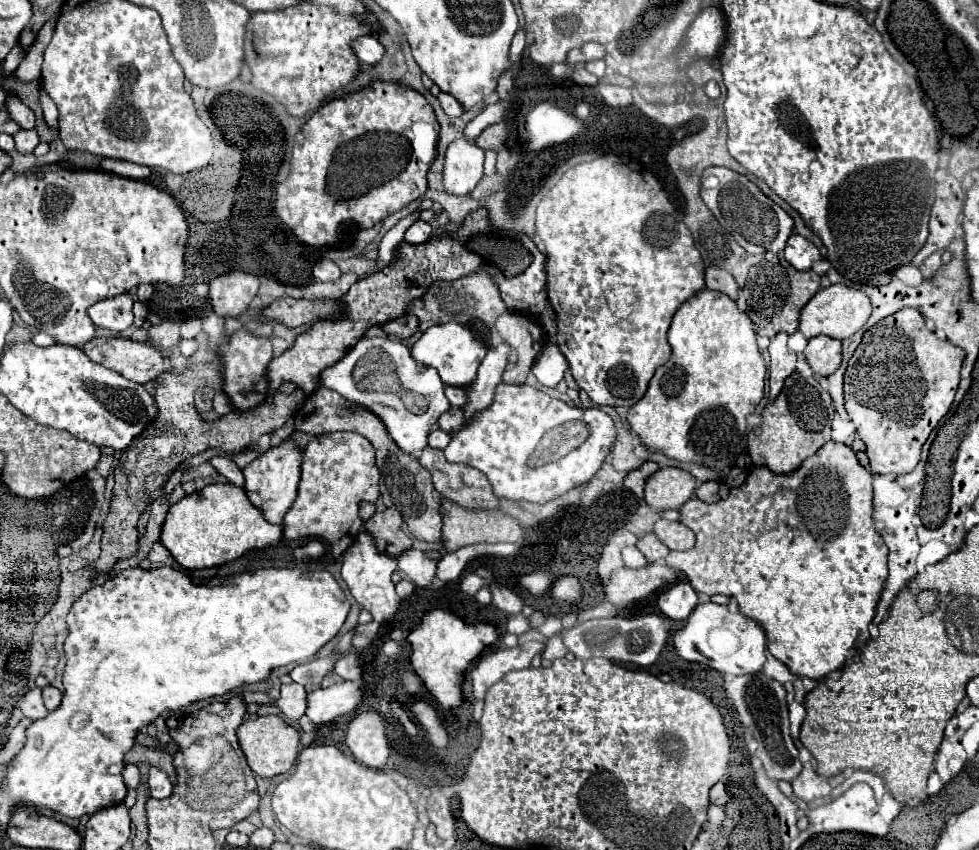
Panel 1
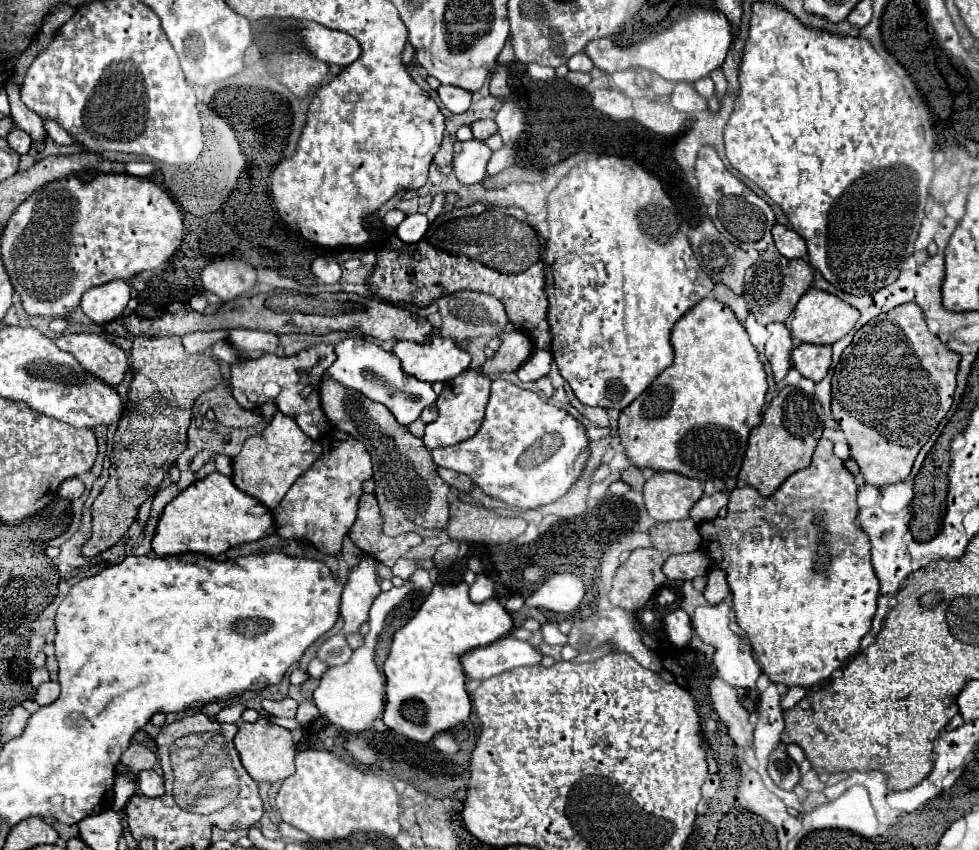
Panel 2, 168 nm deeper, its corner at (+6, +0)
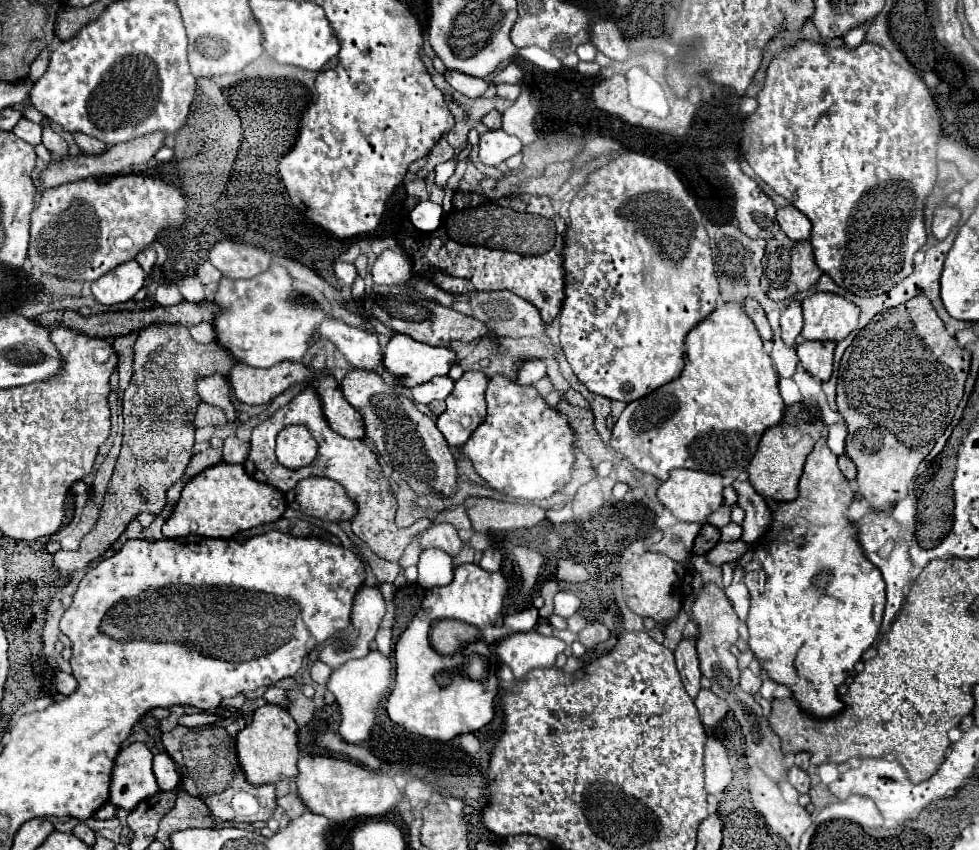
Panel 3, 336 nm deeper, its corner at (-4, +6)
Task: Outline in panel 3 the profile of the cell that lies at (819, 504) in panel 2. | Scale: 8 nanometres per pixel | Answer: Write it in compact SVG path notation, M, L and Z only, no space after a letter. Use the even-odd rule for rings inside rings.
M820 438L808 460L806 460L806 466L804 466L804 474L800 478L800 494L794 502L784 502L784 504L776 504L776 510L772 512L774 516L774 522L772 522L772 528L764 534L762 538L762 546L758 546L754 550L754 558L750 564L744 566L744 582L750 590L750 614L748 614L748 620L746 620L746 626L748 626L748 632L750 632L750 650L756 654L760 666L766 670L768 678L778 682L778 684L784 684L792 690L792 696L796 700L796 704L802 708L802 712L806 712L808 716L812 718L834 718L836 714L840 714L844 710L844 704L840 702L840 696L838 696L838 686L842 686L848 678L848 674L854 670L856 662L862 658L862 654L872 646L872 642L876 640L878 636L878 630L880 630L880 622L882 622L882 614L884 614L884 604L886 604L886 592L884 592L884 582L882 582L882 576L880 576L880 570L876 566L872 566L866 556L862 556L862 548L858 546L856 542L856 530L852 526L850 520L844 518L844 512L846 508L850 506L850 502L854 500L854 492L850 488L850 484L846 482L844 474L840 472L838 468L838 462L836 462L836 454L826 446L826 440Z

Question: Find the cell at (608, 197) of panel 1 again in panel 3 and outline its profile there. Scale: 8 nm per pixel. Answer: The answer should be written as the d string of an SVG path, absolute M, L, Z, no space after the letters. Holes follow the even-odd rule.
M628 152L612 162L608 162L604 168L592 172L588 176L588 182L582 186L582 190L574 196L570 206L570 224L564 238L564 270L566 270L566 300L560 312L560 346L564 350L566 360L570 362L574 374L596 394L606 396L610 400L622 400L632 402L638 400L656 388L676 380L684 368L684 338L690 328L694 328L698 322L702 322L710 310L716 308L716 300L720 296L718 280L714 274L714 260L710 252L710 240L706 234L706 228L702 224L702 212L696 206L696 200L688 194L682 180L676 176L676 172L664 164L662 160Z

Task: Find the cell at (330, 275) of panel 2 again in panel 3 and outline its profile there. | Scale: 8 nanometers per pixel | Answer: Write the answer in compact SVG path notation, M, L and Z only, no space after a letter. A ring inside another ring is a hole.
M338 262L338 264L334 266L334 272L336 272L336 276L338 276L344 284L348 284L348 286L352 286L354 280L356 280L356 276L358 276L356 266L354 266L354 264L346 264L346 262Z

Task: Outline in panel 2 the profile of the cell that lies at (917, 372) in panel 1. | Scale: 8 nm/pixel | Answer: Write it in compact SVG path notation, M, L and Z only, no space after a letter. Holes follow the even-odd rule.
M918 304L896 306L890 312L872 318L854 334L852 344L844 350L842 360L834 370L832 416L842 426L852 458L858 462L866 484L896 484L910 474L916 454L950 410L958 362L960 356L948 350L946 344L928 330Z

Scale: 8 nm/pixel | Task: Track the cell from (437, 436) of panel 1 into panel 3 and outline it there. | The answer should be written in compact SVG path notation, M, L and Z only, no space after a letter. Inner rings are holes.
M464 372L446 398L446 412L436 418L438 430L450 446L462 446L486 418L484 390L488 378L482 372Z

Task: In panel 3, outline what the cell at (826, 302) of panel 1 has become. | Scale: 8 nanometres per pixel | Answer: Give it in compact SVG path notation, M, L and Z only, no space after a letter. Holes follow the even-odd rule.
M816 292L810 298L802 300L802 314L804 314L804 340L818 340L818 342L840 342L844 340L856 326L860 310L850 300Z

